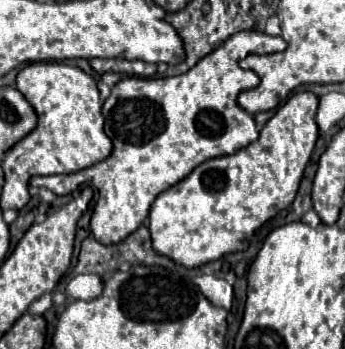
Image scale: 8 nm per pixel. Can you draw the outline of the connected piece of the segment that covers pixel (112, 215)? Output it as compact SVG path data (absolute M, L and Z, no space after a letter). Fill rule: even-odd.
M241 31L231 35L229 39L219 45L219 49L211 51L207 57L203 57L193 69L189 69L183 75L177 77L165 77L165 79L143 79L143 77L127 77L121 79L113 89L107 101L103 103L103 119L105 119L105 133L113 141L113 153L101 163L95 163L87 169L81 169L77 173L69 175L49 175L49 177L31 177L29 185L33 187L45 187L53 191L57 196L67 195L83 181L89 181L91 187L99 191L99 199L95 203L93 215L91 215L91 231L95 239L103 245L119 243L129 233L133 233L149 215L149 207L155 201L155 197L181 179L185 179L197 165L201 165L207 159L231 155L249 143L253 143L259 133L253 121L253 115L249 115L245 109L237 105L237 95L245 89L253 89L259 85L259 77L253 73L247 73L239 67L239 61L245 59L249 53L267 53L267 51L285 51L287 43L283 43L281 37L271 37L261 31Z

